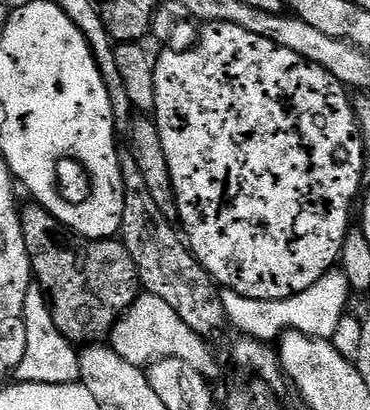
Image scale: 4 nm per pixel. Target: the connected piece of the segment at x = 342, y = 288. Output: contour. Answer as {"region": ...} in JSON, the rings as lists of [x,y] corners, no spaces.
{"region":[[[333,270],[323,276],[313,288],[308,289],[303,297],[305,305],[299,304],[301,301],[296,298],[291,300],[255,300],[227,290],[220,292],[220,301],[224,303],[224,315],[229,325],[233,324],[234,327],[241,328],[244,331],[241,333],[253,340],[272,342],[285,330],[295,329],[298,332],[315,333],[317,331],[315,329],[316,316],[320,320],[329,320],[329,322],[339,320],[345,311],[344,303],[347,302],[348,296],[350,297],[348,279],[339,271]]]}

